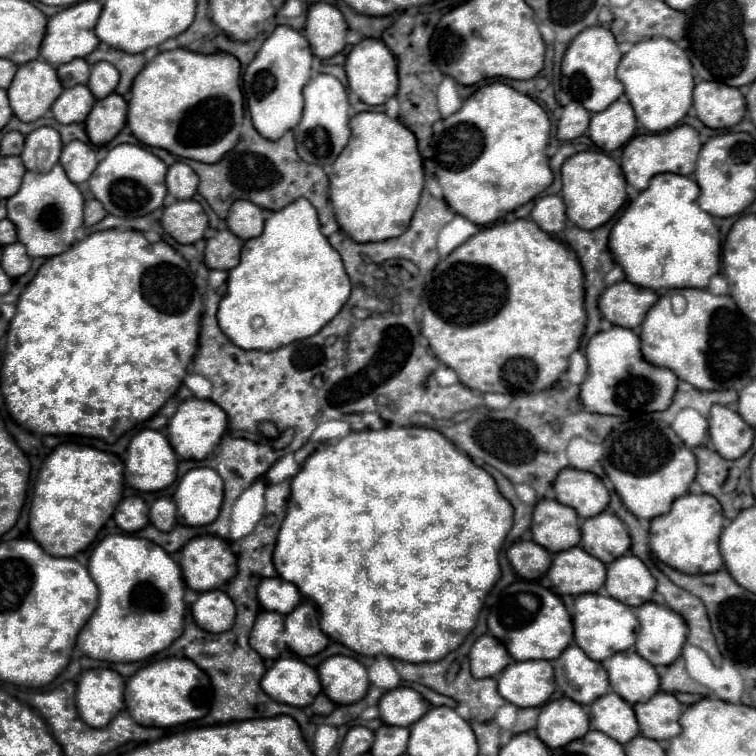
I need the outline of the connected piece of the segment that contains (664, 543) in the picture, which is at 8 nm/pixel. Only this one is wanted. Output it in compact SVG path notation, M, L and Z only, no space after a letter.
M685 494L677 498L669 514L651 520L651 550L667 566L687 572L703 574L717 572L723 566L719 552L719 534L723 528L721 504L709 494Z

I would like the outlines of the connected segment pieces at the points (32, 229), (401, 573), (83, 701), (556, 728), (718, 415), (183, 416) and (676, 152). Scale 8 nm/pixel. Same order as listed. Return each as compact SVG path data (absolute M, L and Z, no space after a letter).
M55 164L53 170L49 170L45 174L25 172L19 192L7 200L7 218L17 226L17 240L27 248L27 254L31 258L35 258L35 256L51 258L51 256L65 252L75 242L75 230L83 226L83 194L65 176L61 164Z
M387 426L383 430L349 432L337 444L327 444L321 450L315 450L303 462L299 474L291 480L289 504L291 508L287 506L287 516L281 524L273 552L273 562L279 576L295 584L299 592L317 606L319 626L329 638L363 656L383 654L403 662L435 662L463 644L465 636L475 628L487 592L501 576L497 556L507 532L513 526L513 506L499 494L495 480L483 468L475 466L471 458L443 434L419 426Z
M95 668L81 674L77 682L79 716L91 728L107 726L123 710L123 678L109 668Z
M559 698L551 700L541 706L539 720L535 734L549 746L549 748L563 748L563 744L569 744L571 740L577 740L579 736L585 736L589 730L589 716L581 704L575 704L571 698Z
M713 406L709 414L709 436L719 456L725 460L741 458L753 444L755 430L729 406Z
M189 398L189 400L181 402L177 412L171 416L169 426L167 426L167 438L173 446L173 450L183 460L203 460L219 444L225 428L227 428L227 416L217 404L213 404L211 400Z
M683 124L683 126L675 126L667 132L659 132L659 134L641 134L641 136L633 136L621 154L621 170L625 174L625 180L637 188L637 190L645 190L649 186L649 180L655 174L663 174L663 172L673 172L673 174L683 174L689 176L695 172L695 160L699 154L701 142L699 142L699 134L695 128Z

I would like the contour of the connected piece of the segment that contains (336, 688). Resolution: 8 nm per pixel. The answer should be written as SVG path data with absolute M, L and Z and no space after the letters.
M331 656L319 668L323 694L335 704L359 702L369 688L367 668L349 656Z

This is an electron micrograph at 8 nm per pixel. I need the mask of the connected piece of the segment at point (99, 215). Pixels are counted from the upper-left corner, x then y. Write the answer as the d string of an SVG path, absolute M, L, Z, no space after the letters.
M99 200L85 202L85 226L93 226L99 220L103 220L105 216L107 216L107 210L103 208L103 204L99 204Z

